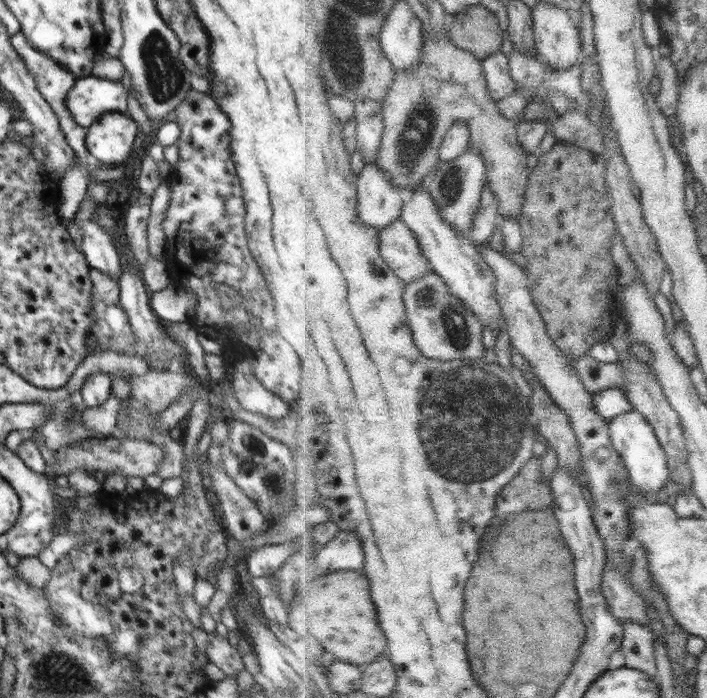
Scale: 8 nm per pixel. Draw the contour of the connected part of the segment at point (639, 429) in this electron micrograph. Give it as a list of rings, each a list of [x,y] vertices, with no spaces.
[[[634,409],[633,412],[628,412],[613,421],[611,433],[616,448],[620,449],[625,460],[624,464],[631,472],[633,483],[653,497],[665,490],[666,482],[672,480],[669,456],[651,421],[642,412]]]

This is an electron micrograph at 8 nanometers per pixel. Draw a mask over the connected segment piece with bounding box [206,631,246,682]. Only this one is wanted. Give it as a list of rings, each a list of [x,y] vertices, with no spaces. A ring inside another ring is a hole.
[[[216,631],[207,634],[206,653],[208,660],[223,670],[226,681],[235,682],[238,678],[238,671],[246,669],[237,649],[232,647],[230,642],[226,638],[222,638]]]

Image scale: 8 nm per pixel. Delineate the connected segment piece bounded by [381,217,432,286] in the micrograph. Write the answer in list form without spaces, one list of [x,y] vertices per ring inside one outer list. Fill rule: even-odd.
[[[402,217],[381,230],[381,248],[391,267],[406,281],[406,286],[422,279],[432,269],[416,233]]]

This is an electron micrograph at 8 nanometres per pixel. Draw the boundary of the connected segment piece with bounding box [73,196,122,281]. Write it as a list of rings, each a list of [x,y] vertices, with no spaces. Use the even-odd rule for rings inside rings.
[[[85,196],[80,201],[80,209],[76,211],[73,222],[76,222],[76,226],[80,226],[80,230],[82,230],[82,254],[87,260],[88,266],[98,269],[102,274],[117,281],[122,275],[122,262],[110,235],[96,221],[98,220],[96,210],[100,208],[98,204]]]

